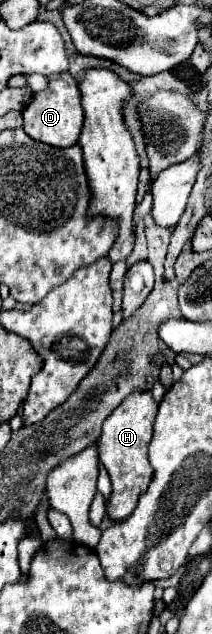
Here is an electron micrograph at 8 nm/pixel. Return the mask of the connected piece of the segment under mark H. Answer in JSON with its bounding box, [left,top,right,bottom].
[100,390,158,520]

